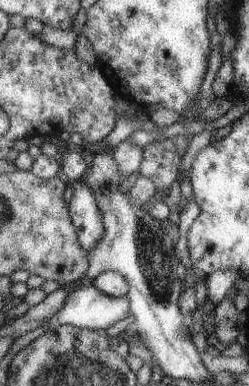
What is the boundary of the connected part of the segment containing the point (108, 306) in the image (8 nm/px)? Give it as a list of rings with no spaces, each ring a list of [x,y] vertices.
[[[94,285],[78,287],[70,292],[70,296],[62,304],[62,308],[52,318],[48,318],[42,326],[47,323],[48,331],[58,330],[64,325],[78,326],[82,329],[107,329],[112,324],[116,324],[119,320],[124,320],[124,318],[128,317],[128,312],[131,312],[128,296],[112,298],[112,296],[106,296],[104,292],[100,292]]]

